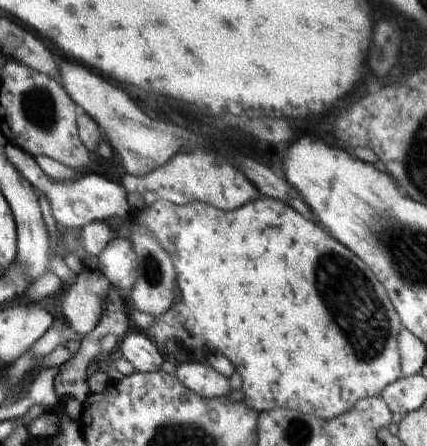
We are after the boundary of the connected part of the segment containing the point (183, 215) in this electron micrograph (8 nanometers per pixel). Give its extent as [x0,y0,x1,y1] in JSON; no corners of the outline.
[133,196,403,419]

